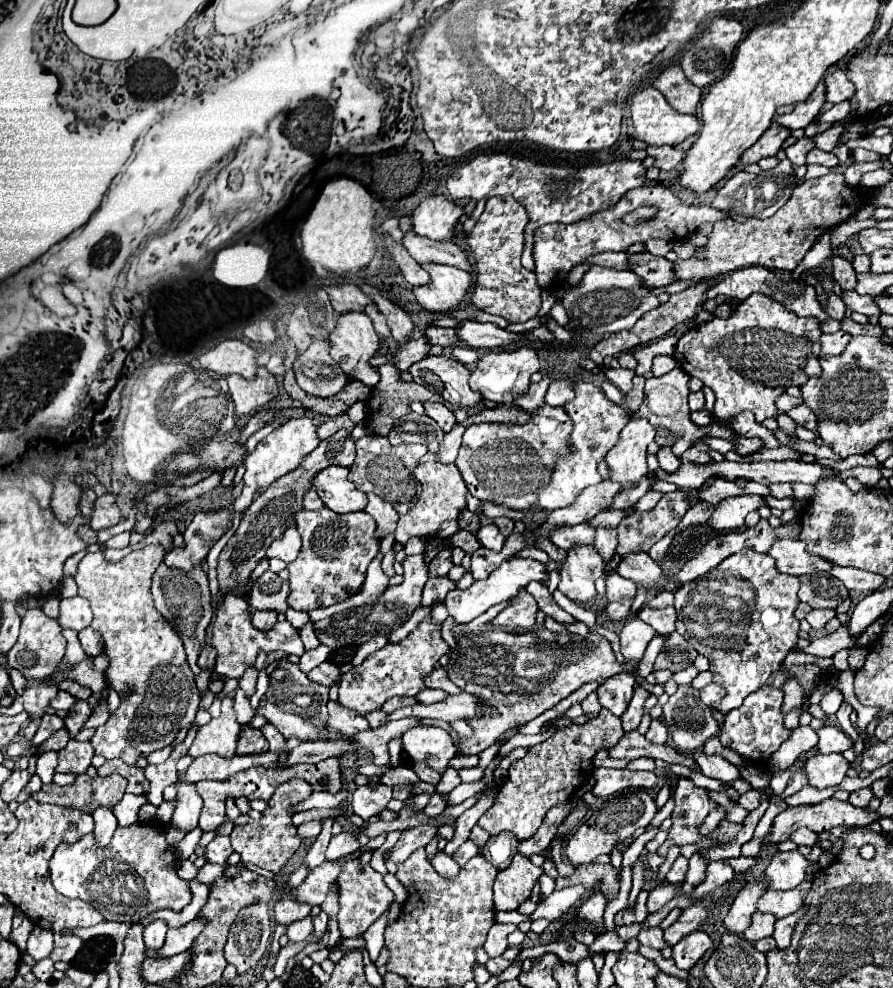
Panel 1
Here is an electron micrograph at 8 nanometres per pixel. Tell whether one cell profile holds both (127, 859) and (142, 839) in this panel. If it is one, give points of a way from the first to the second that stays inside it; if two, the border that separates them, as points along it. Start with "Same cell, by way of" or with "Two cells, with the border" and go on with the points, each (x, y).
Same cell, by way of (135, 850)

